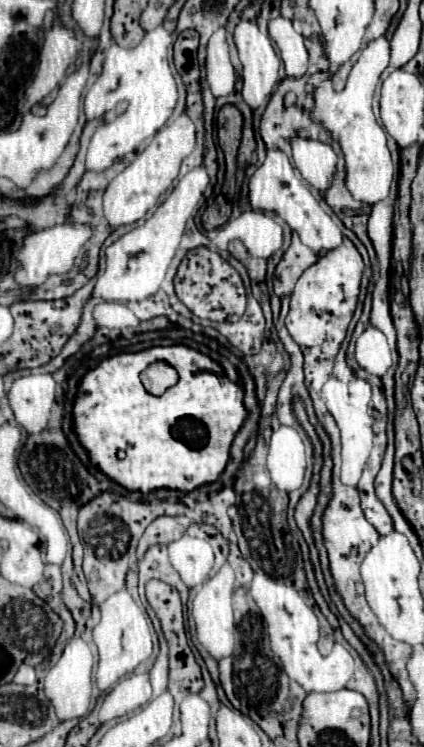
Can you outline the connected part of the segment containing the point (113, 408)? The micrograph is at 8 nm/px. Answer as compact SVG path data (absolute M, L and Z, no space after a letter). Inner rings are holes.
M151 347L139 353L121 353L101 361L93 371L89 371L79 385L79 393L75 399L75 431L79 435L81 445L89 451L89 457L99 469L127 487L129 491L151 493L153 489L179 489L193 491L201 485L213 483L225 469L229 461L229 449L233 437L243 427L247 419L247 409L243 405L243 389L229 381L223 367L211 357L185 347ZM155 361L165 361L177 367L179 381L169 387L161 397L153 397L145 391L139 373ZM119 449L125 449L125 457L117 455Z

